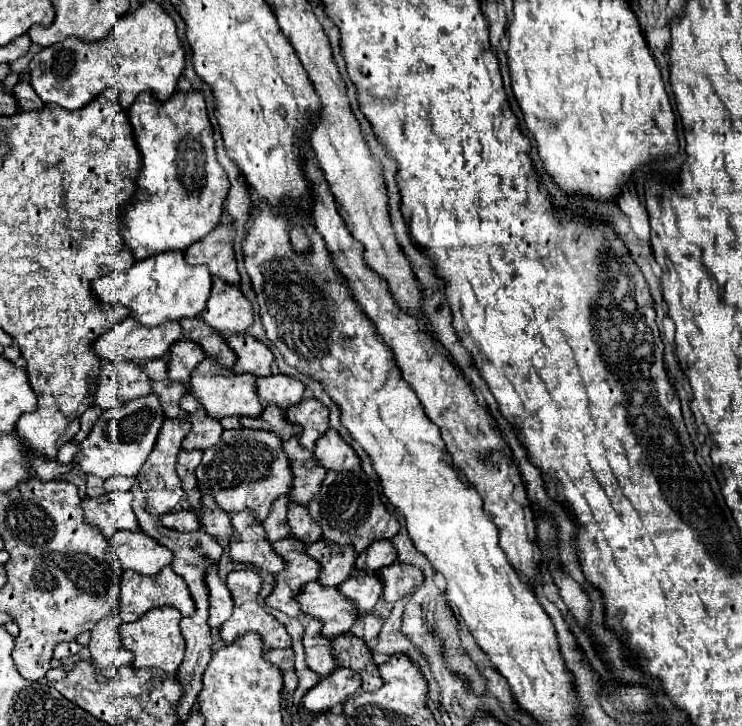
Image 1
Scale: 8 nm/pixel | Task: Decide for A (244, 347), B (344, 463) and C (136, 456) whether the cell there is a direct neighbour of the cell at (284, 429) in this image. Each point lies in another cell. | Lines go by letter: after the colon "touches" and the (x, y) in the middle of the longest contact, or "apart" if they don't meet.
A: apart
B: apart
C: apart

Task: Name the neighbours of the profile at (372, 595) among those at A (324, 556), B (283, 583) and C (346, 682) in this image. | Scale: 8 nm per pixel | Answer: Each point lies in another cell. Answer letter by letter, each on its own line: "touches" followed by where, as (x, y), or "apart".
A: touches (346, 578)
B: apart
C: apart

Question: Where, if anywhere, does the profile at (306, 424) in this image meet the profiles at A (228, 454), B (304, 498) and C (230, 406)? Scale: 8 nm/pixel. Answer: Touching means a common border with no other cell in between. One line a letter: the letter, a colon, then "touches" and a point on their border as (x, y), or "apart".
A: apart
B: touches (303, 446)
C: apart

